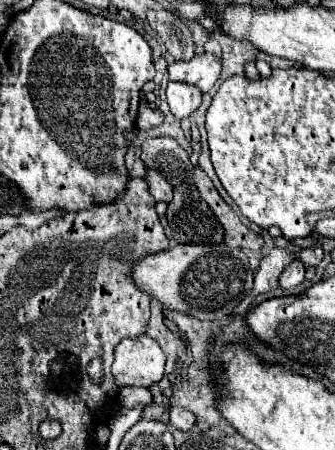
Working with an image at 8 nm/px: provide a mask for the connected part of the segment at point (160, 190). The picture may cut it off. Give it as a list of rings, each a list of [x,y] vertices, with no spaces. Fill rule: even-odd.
[[[147,169],[143,179],[147,179],[147,187],[149,187],[149,191],[151,191],[155,201],[169,203],[173,199],[173,189],[171,189],[171,185],[165,181],[165,177],[161,173]]]

